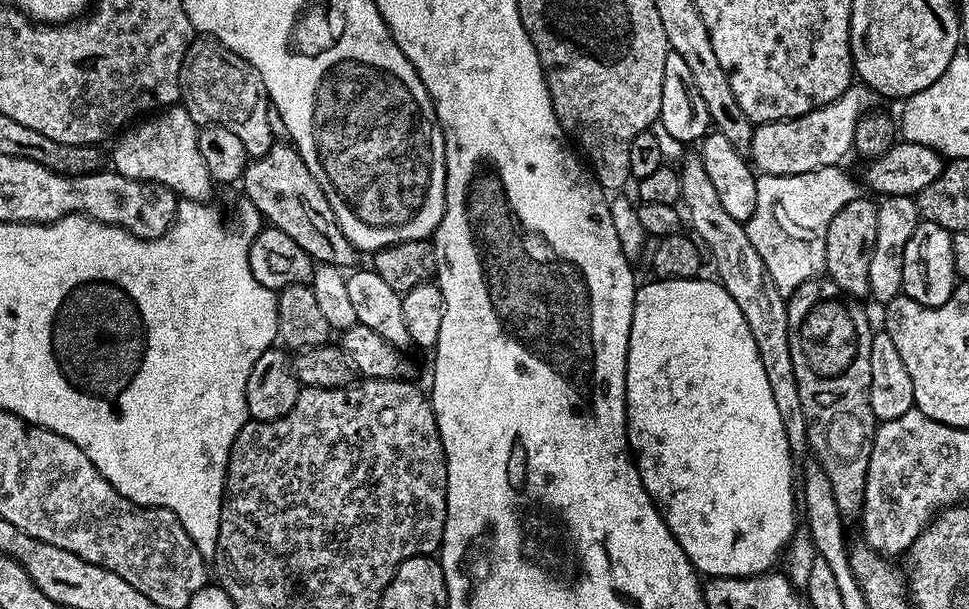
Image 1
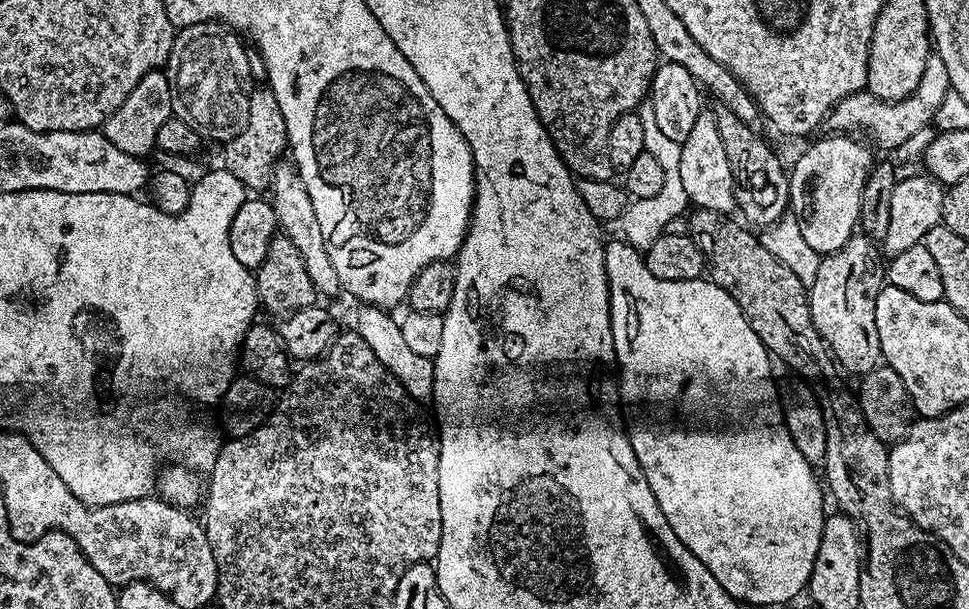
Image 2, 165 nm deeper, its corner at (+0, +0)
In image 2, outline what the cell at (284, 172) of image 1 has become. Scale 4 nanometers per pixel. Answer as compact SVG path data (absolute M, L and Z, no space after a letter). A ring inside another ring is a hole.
M260 86L250 95L250 115L242 134L238 134L233 140L223 145L223 167L227 168L234 178L244 183L245 189L269 187L272 173L288 148L288 135L286 134L286 122L282 118L282 110L278 110L278 98L274 98L272 89Z

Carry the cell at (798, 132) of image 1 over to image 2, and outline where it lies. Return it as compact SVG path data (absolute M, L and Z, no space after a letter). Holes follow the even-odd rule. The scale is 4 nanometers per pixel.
M932 54L926 62L922 82L918 82L918 86L905 100L880 100L867 90L855 92L837 102L835 108L828 113L826 124L827 127L832 127L829 129L833 133L863 134L877 149L880 147L884 150L891 150L896 146L901 146L902 142L913 137L918 130L935 121L938 106L942 106L949 90L946 66L942 66L942 58Z

